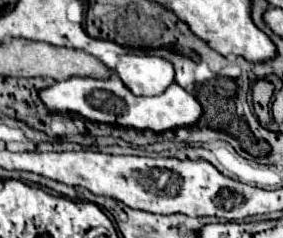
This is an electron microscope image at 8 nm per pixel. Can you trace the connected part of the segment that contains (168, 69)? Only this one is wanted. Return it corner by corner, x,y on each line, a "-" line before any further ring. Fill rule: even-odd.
122,55
116,73
134,95
160,95
174,83
174,65
156,55

